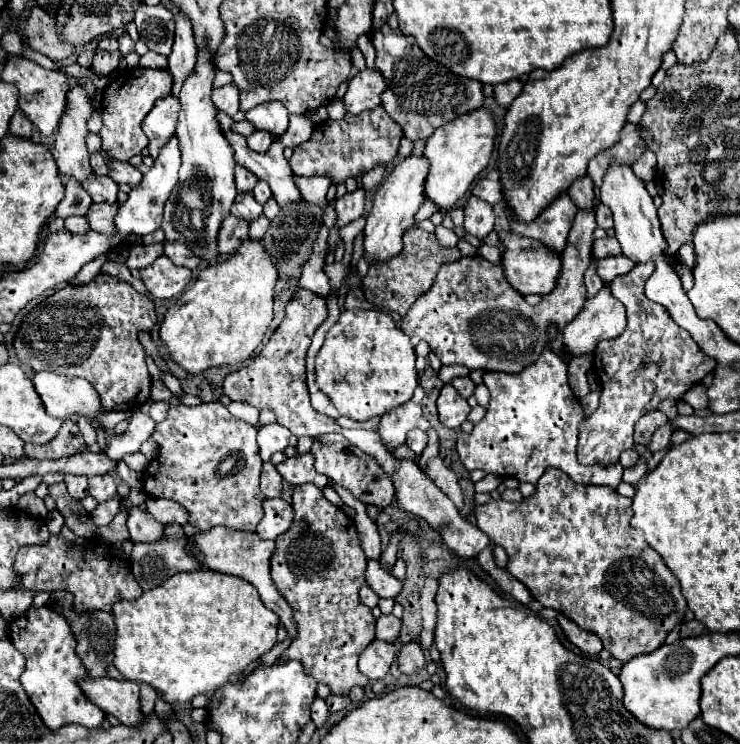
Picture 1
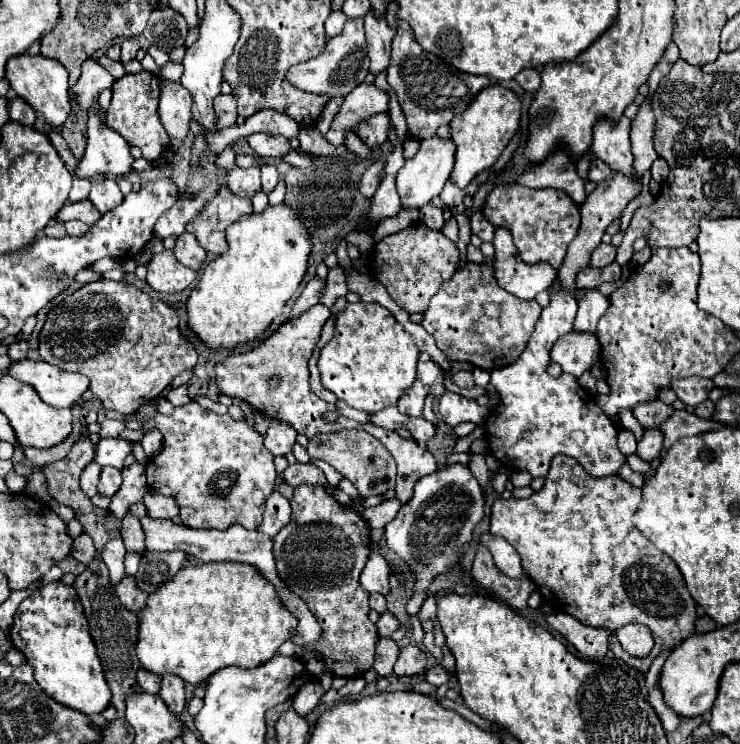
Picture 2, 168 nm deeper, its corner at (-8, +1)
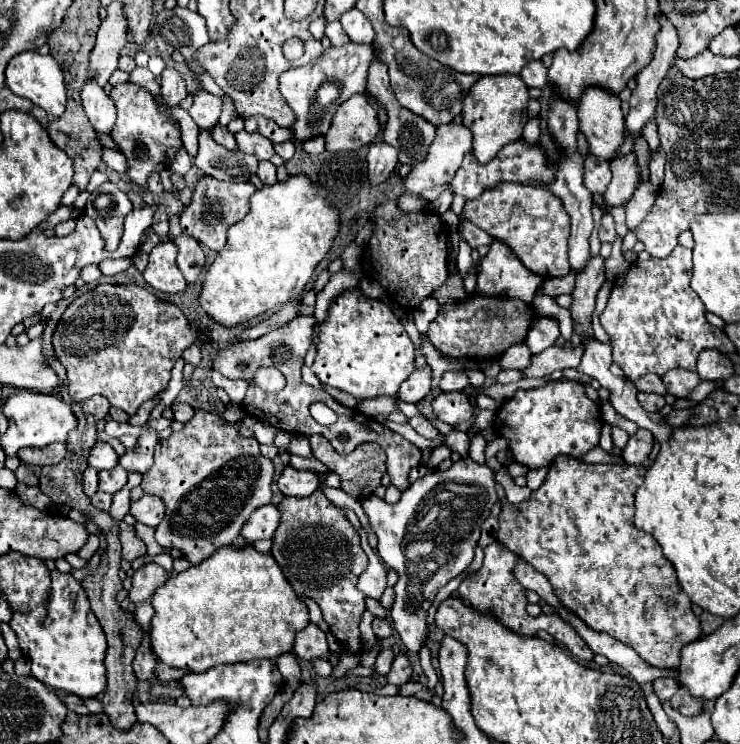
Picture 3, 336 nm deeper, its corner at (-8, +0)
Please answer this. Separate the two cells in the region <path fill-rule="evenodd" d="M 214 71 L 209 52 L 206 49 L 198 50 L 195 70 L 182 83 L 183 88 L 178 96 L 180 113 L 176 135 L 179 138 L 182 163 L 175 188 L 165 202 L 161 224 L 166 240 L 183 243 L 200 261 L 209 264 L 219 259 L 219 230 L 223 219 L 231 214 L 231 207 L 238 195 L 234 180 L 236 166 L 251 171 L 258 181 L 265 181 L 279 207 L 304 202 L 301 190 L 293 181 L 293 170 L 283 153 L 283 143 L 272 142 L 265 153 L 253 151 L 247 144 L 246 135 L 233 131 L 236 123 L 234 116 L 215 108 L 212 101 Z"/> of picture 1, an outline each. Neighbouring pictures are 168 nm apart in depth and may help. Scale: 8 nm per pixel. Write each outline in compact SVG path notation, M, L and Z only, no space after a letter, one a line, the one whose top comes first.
M198 50L195 70L187 77L178 96L180 113L176 127L182 163L174 190L165 202L163 230L166 240L183 243L200 261L214 264L219 259L219 230L223 219L231 214L238 191L234 180L234 151L223 136L216 121L216 108L212 101L215 67L209 52Z
M216 109L216 121L219 129L223 132L223 136L226 137L234 151L236 166L241 166L251 171L258 181L265 181L269 185L273 193L273 199L277 201L279 207L283 208L289 204L302 204L304 202L301 190L298 189L295 181L293 181L294 173L283 153L284 145L281 141L272 142L268 152L258 153L248 146L246 135L233 131L233 125L236 123L234 116L227 115L227 113Z

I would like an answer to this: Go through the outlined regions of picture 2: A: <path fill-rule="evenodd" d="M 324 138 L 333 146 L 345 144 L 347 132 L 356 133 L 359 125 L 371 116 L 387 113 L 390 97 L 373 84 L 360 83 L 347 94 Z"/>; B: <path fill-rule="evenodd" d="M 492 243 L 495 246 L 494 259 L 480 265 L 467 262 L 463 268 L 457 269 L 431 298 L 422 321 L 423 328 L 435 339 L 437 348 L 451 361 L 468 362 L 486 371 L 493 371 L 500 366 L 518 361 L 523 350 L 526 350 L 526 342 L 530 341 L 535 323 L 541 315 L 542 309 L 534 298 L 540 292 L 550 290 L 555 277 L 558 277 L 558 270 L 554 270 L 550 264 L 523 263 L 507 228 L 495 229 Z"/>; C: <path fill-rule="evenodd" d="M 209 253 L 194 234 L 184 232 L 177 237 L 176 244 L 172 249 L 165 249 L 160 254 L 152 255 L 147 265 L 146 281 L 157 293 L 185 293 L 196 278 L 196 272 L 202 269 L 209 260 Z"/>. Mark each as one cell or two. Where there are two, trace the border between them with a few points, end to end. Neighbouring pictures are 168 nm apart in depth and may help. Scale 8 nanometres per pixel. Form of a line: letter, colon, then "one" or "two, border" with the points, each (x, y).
A: one
B: two, border (491, 261), (494, 279), (500, 287), (522, 299), (533, 300)
C: two, border (172, 248), (173, 255), (195, 272)

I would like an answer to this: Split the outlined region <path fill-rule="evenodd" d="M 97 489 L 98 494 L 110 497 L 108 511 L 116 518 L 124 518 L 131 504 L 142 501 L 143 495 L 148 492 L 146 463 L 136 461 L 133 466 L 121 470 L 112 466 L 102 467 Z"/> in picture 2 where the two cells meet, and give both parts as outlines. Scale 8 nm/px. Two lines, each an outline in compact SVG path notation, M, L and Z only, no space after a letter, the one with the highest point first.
M136 461L133 466L123 467L122 484L119 491L110 497L111 504L108 511L116 518L122 519L128 513L131 504L142 501L143 495L148 492L146 481L146 463Z
M112 466L102 467L100 480L97 486L98 494L113 497L122 484L122 472Z

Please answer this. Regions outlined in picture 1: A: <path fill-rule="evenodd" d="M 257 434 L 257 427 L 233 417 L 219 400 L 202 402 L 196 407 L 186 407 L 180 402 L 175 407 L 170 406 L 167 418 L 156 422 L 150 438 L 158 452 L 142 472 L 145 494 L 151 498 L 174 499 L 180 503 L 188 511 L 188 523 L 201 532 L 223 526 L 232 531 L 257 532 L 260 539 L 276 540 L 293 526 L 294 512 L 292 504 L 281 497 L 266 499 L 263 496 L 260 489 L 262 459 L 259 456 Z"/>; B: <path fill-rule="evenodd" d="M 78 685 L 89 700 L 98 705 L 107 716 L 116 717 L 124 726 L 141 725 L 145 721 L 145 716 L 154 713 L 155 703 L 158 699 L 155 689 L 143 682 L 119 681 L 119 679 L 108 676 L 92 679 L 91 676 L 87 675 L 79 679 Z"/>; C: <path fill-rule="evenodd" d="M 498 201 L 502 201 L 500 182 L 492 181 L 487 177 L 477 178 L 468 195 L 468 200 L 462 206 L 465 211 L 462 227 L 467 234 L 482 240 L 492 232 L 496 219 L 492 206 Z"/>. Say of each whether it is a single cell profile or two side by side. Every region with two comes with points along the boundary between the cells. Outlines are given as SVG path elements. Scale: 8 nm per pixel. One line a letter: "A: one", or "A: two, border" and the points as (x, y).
A: two, border (265, 498), (262, 501), (263, 516), (256, 525), (256, 531)
B: two, border (138, 682), (139, 709), (144, 716)
C: two, border (469, 194), (478, 196), (491, 206)

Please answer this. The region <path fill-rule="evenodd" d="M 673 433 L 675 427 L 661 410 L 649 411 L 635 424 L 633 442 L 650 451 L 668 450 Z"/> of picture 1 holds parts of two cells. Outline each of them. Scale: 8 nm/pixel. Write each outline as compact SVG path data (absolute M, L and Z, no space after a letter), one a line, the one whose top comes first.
M661 410L649 411L635 424L633 442L648 448L648 443L651 442L652 434L662 425L666 425L667 422L670 422L670 420Z
M667 422L666 425L659 427L651 436L651 442L648 443L648 450L661 451L670 449L672 447L671 435L673 433L675 433L675 427L672 426L672 422Z

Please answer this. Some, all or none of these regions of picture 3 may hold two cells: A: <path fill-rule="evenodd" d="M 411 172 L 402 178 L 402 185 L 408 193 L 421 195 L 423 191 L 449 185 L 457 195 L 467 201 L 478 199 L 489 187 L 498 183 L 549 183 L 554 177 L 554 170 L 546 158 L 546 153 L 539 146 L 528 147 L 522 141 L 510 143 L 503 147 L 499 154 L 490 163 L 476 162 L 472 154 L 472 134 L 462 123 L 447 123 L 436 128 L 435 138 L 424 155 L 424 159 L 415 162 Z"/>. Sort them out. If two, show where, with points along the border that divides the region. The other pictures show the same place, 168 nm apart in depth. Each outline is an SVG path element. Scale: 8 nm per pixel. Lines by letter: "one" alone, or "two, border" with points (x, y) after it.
A: two, border (471, 152), (469, 151), (462, 158), (462, 162), (454, 172), (449, 184)

